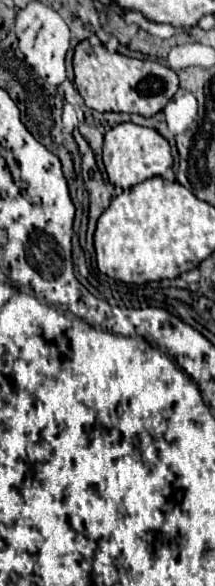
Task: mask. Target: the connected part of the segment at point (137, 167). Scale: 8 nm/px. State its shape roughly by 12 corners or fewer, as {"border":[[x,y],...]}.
{"border":[[121,123],[105,135],[103,165],[129,189],[173,165],[155,129]]}

